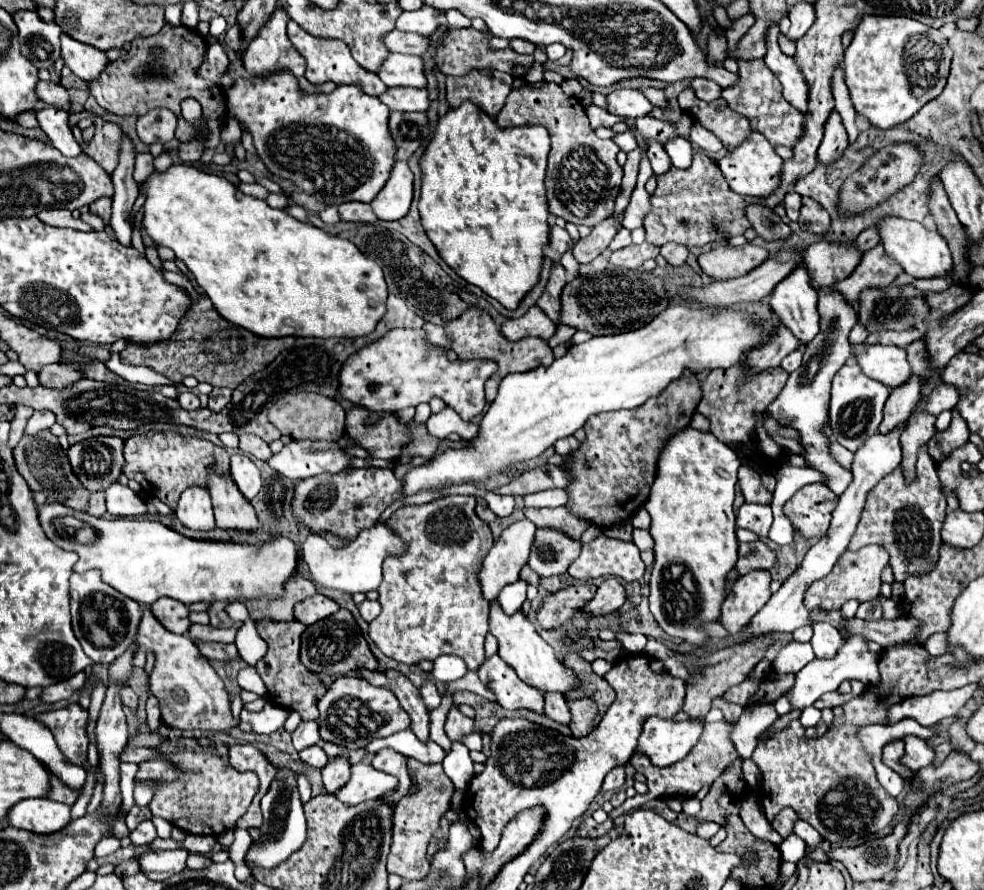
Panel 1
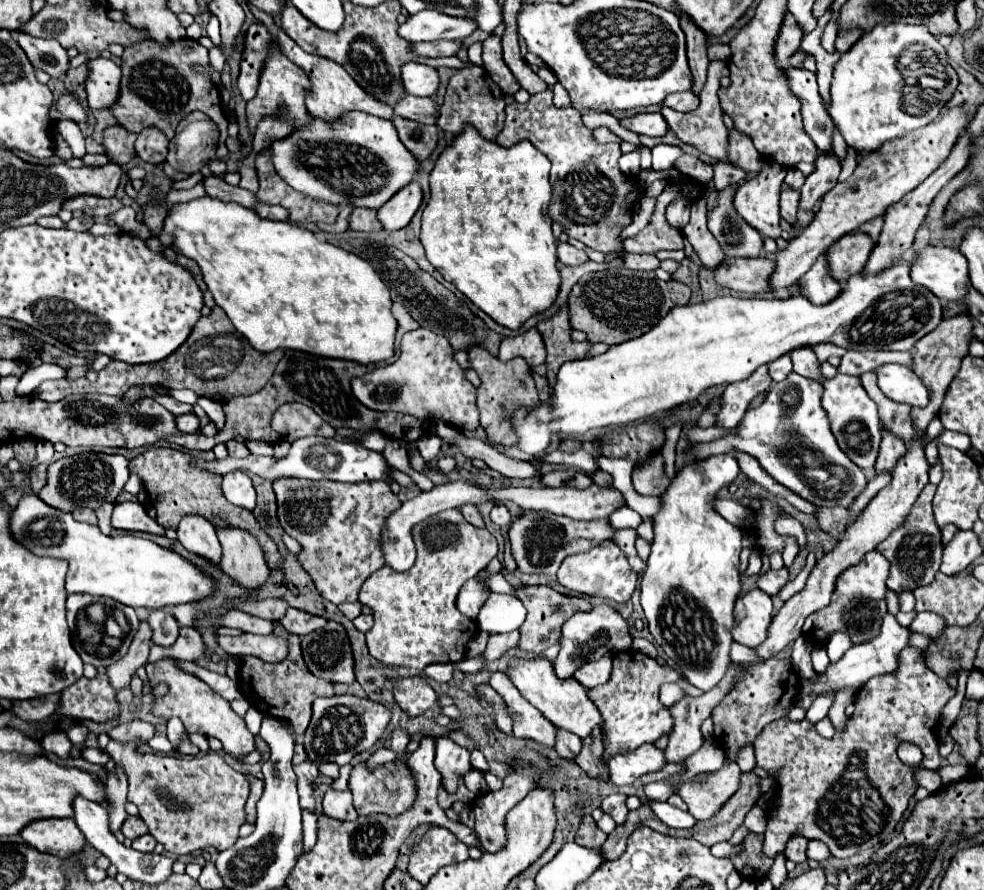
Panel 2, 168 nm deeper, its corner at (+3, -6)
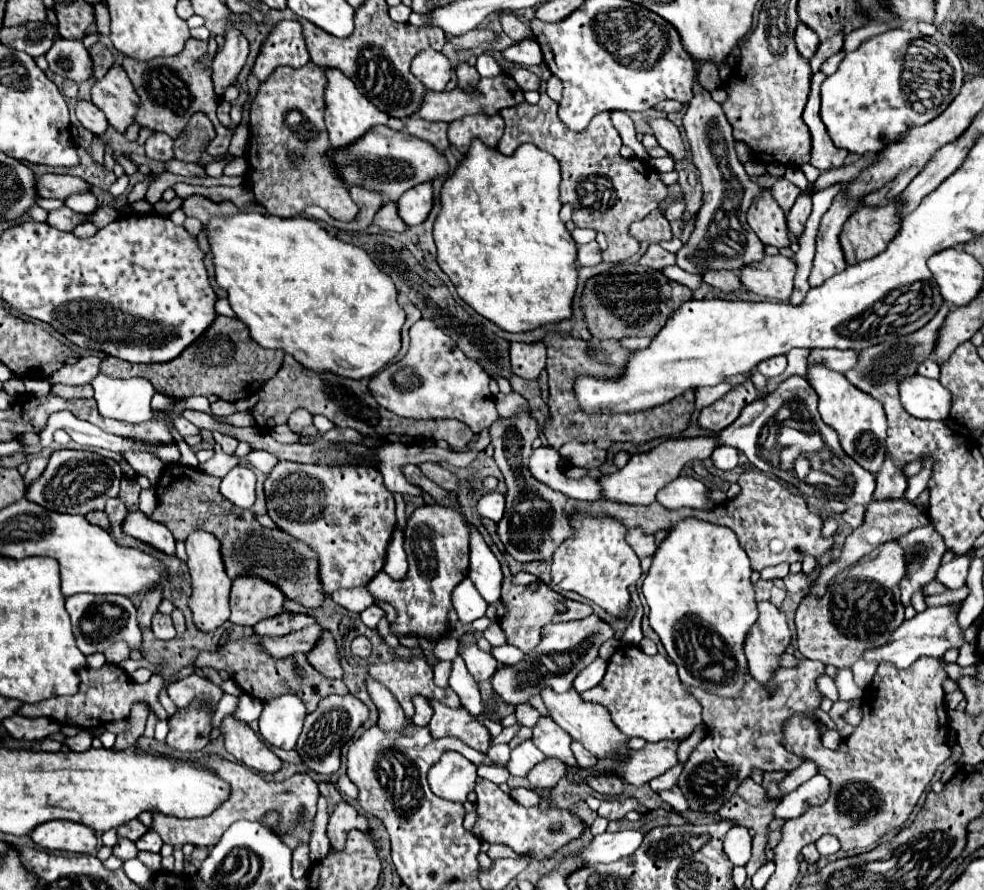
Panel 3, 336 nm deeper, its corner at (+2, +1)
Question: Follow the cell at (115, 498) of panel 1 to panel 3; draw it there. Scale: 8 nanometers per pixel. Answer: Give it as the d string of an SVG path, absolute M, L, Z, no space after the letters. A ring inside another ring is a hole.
M129 512L125 518L125 524L123 524L123 532L133 536L135 540L141 540L141 542L153 546L155 550L159 550L167 556L175 554L175 538L169 532L169 528L153 522L143 512Z

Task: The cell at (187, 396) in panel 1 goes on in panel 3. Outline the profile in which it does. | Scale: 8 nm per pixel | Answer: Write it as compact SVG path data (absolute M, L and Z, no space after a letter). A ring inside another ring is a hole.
M177 416L177 418L173 420L173 424L175 424L177 432L179 432L183 438L185 438L185 436L191 436L191 434L199 434L199 428L193 426L189 420L185 420L183 416Z

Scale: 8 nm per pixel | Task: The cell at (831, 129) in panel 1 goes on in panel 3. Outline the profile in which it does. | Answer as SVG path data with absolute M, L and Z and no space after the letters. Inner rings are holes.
M801 192L799 198L795 200L795 206L789 210L789 216L787 216L787 226L795 238L801 236L801 232L805 230L805 222L809 214L811 214L811 196L809 192Z

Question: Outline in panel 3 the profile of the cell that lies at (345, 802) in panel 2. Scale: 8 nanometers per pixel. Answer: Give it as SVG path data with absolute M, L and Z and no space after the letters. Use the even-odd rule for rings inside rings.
M339 802L327 824L327 836L329 836L329 844L333 850L341 852L345 848L349 830L367 832L367 820L363 816L359 816L357 810L353 806L349 806L347 802Z

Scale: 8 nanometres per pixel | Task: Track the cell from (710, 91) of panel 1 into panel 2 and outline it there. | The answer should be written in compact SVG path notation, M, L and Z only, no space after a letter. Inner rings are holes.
M682 91L682 93L672 93L672 95L668 95L668 97L664 99L664 105L672 107L672 109L676 109L676 111L688 113L688 111L696 111L696 109L698 109L700 99L698 99L698 95L692 93L692 91Z

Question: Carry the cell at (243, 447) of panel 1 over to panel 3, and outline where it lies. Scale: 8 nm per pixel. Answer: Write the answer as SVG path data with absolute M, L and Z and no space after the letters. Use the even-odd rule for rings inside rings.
M213 432L213 440L223 448L225 454L233 454L235 448L237 448L237 444L239 444L235 438L225 436L225 434L221 434L221 432Z

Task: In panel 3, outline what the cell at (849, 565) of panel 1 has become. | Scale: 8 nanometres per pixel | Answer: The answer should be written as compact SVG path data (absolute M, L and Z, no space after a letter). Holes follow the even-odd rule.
M887 542L875 550L875 556L871 556L871 560L845 568L835 578L831 578L823 596L805 596L795 614L799 652L809 660L821 660L837 668L851 668L857 660L863 658L865 650L879 648L881 644L885 644L891 632L903 622L905 608L901 606L899 582L905 574L905 550L899 546L899 542Z

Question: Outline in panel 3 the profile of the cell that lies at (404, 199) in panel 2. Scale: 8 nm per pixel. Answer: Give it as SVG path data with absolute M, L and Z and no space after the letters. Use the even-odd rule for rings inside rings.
M419 184L417 188L411 188L397 200L397 206L399 206L399 216L405 220L405 224L417 226L425 222L433 208L431 184Z

